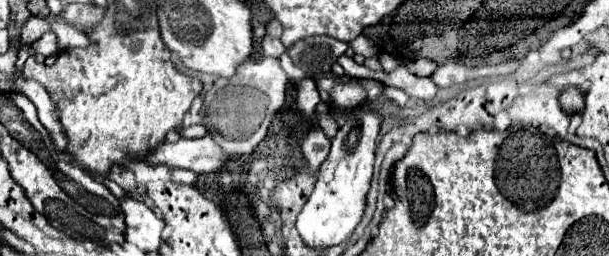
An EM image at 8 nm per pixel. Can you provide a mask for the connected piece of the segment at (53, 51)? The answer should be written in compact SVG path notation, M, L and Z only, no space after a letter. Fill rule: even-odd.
M47 31L45 35L41 35L31 47L33 47L35 53L41 53L41 55L45 55L45 57L57 55L57 53L61 51L61 47L57 45L57 37L55 37L51 31Z

